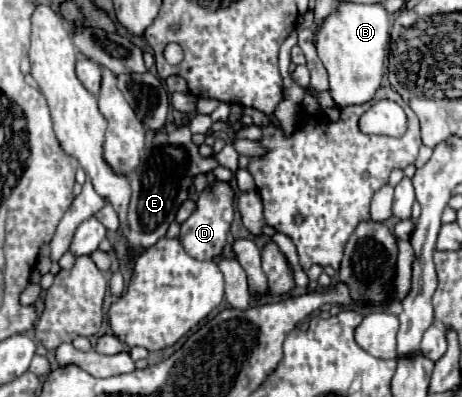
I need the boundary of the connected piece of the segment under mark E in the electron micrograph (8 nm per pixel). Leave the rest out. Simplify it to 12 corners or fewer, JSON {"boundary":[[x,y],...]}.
{"boundary":[[189,127],[159,131],[129,175],[127,259],[165,237],[193,175]]}

